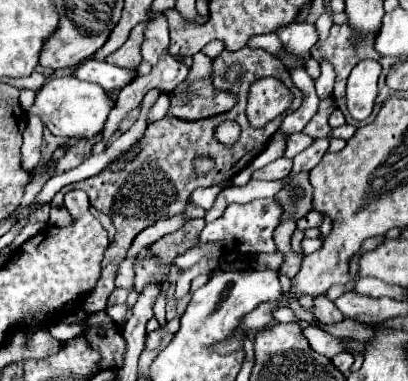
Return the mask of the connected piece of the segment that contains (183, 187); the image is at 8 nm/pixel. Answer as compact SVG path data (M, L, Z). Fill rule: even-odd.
M244 47L244 49L234 51L234 53L222 51L213 60L213 69L214 86L219 90L230 91L230 93L238 95L238 105L234 105L228 113L222 113L222 115L216 115L216 117L210 117L210 119L204 119L204 121L182 121L182 119L176 119L176 117L164 117L164 119L148 125L146 137L142 139L142 151L124 167L124 171L110 173L108 169L104 169L102 173L98 173L94 177L88 177L84 181L78 181L78 183L72 183L72 185L60 189L56 193L56 197L52 199L52 203L50 203L50 221L48 221L50 225L58 225L58 227L70 225L72 217L70 217L68 209L64 207L62 199L70 189L82 189L90 197L90 207L106 213L112 219L114 227L116 227L116 235L114 235L110 247L104 253L104 259L102 259L102 277L100 277L96 289L90 293L90 297L86 297L86 301L82 305L86 313L98 313L98 311L106 309L108 295L114 291L116 269L122 263L122 259L126 257L128 247L132 245L134 237L140 231L144 231L146 227L154 225L160 219L170 219L174 215L182 213L188 199L190 199L190 193L196 187L212 187L220 181L232 179L238 171L242 171L266 147L270 137L280 129L280 123L284 119L282 115L276 117L274 121L270 121L268 125L264 125L262 129L252 127L248 123L248 117L246 117L248 89L254 81L258 81L262 77L276 77L286 85L292 83L288 69L282 67L282 63L274 55L270 55L264 49L252 49L252 47ZM232 65L240 65L240 77L236 81L227 81L224 76L227 69ZM224 121L236 121L242 129L242 137L230 147L222 145L214 137L216 127ZM198 157L210 157L214 161L214 169L208 171L208 173L196 173L194 161Z

